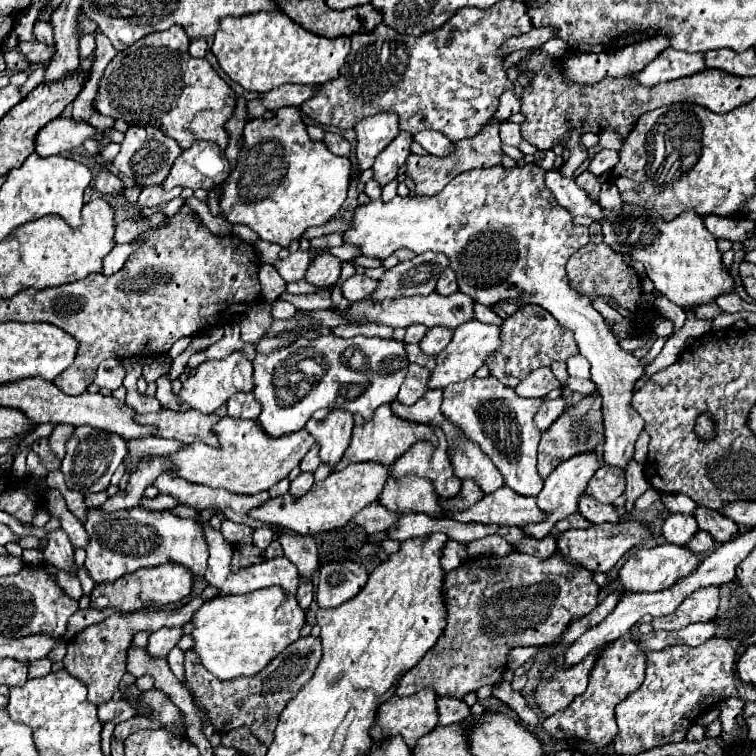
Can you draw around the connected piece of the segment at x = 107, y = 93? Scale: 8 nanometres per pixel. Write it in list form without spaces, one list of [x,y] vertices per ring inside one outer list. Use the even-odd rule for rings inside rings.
[[[184,28],[144,36],[144,40],[138,40],[126,50],[128,56],[116,56],[108,64],[94,106],[104,116],[120,118],[130,126],[158,126],[174,138],[180,148],[190,148],[196,140],[208,140],[218,144],[224,152],[230,142],[230,134],[224,126],[234,114],[236,94],[206,58],[192,58],[190,66],[188,44],[190,38]]]

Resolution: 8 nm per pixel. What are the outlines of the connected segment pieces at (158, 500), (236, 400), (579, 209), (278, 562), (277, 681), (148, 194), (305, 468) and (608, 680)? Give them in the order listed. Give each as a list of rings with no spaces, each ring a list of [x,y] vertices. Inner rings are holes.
[[[158,494],[156,498],[142,498],[140,500],[140,508],[144,508],[144,510],[170,510],[170,508],[174,508],[178,502],[172,498],[172,496],[164,496],[164,494]]]
[[[238,392],[228,398],[228,416],[242,420],[256,420],[260,414],[260,404],[256,402],[253,392]]]
[[[550,168],[550,170],[546,170],[546,186],[552,190],[556,200],[572,216],[590,216],[590,218],[594,218],[594,222],[602,224],[604,208],[598,202],[588,200],[588,194],[582,188],[578,188],[574,180],[564,178],[558,170]]]
[[[208,522],[202,526],[202,532],[204,532],[204,538],[206,538],[208,548],[210,548],[210,566],[206,570],[206,580],[208,580],[210,586],[218,588],[220,596],[248,594],[248,592],[254,592],[254,590],[260,590],[260,588],[268,588],[268,586],[280,586],[284,592],[288,592],[292,596],[296,594],[298,584],[300,584],[300,574],[296,572],[296,566],[286,556],[268,558],[268,560],[260,562],[260,564],[252,564],[252,566],[234,570],[232,568],[234,546],[216,528],[212,528],[212,524],[208,524]]]
[[[306,636],[290,644],[262,672],[254,674],[252,678],[248,676],[248,678],[234,678],[228,682],[220,682],[202,666],[202,662],[192,650],[186,652],[184,670],[186,670],[186,682],[188,682],[190,692],[194,692],[198,704],[206,708],[208,718],[212,720],[214,728],[220,734],[246,726],[262,744],[270,746],[280,712],[300,692],[300,688],[312,678],[320,658],[322,658],[322,640],[316,636]]]
[[[148,186],[140,192],[140,198],[136,202],[138,210],[144,210],[144,208],[158,208],[162,204],[168,204],[170,200],[178,198],[182,192],[182,188],[172,188],[170,192],[162,190],[162,186]]]
[[[314,448],[314,450],[310,450],[310,452],[304,456],[304,460],[300,462],[300,470],[302,470],[302,472],[314,472],[318,466],[320,466],[318,448]]]
[[[618,638],[598,658],[586,692],[576,696],[568,708],[544,720],[542,722],[544,730],[558,740],[578,738],[578,740],[588,742],[594,748],[610,746],[618,732],[618,726],[614,720],[614,708],[620,700],[628,698],[632,690],[640,688],[640,684],[644,682],[644,668],[646,668],[646,654],[638,648],[638,644],[628,638]]]

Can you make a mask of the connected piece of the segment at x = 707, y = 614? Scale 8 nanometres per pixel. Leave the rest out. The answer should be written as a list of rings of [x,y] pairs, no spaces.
[[[714,586],[696,590],[696,594],[688,596],[672,616],[654,618],[652,628],[654,630],[680,630],[692,622],[712,620],[718,612],[718,600],[720,600],[718,590]]]

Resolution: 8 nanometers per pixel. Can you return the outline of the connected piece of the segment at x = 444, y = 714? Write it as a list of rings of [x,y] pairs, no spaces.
[[[438,696],[438,714],[440,714],[440,726],[448,726],[472,716],[464,700],[456,700],[450,696]]]

